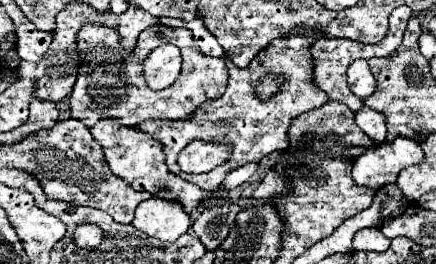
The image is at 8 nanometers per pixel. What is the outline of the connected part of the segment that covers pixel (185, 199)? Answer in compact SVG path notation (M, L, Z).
M106 118L106 120L100 120L96 126L92 126L90 134L100 142L106 162L110 164L110 170L118 178L128 182L134 190L146 190L156 198L180 202L188 214L201 207L205 201L224 196L224 192L220 192L220 190L208 196L196 184L186 182L180 176L176 176L174 172L170 172L166 166L166 160L164 160L162 146L158 144L158 140L152 140L152 136L148 136L146 132L140 132L140 130L128 128L128 126L120 126L116 120Z

